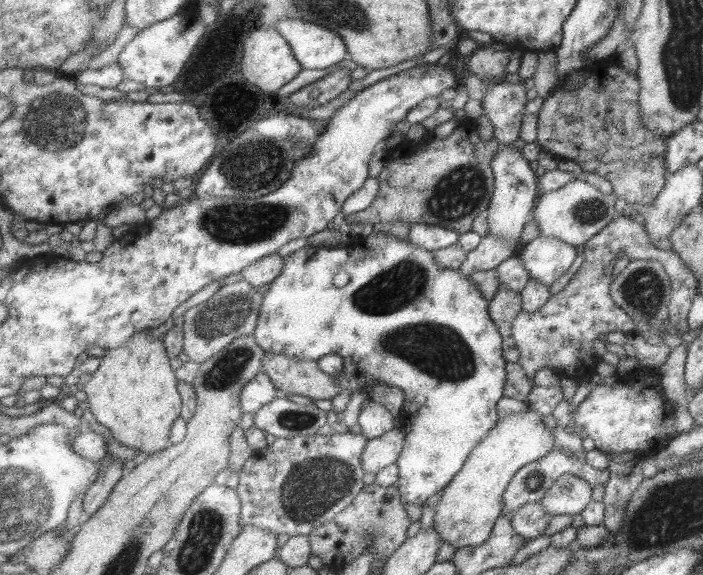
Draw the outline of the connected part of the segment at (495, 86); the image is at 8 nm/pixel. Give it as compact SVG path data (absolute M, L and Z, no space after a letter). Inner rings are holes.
M500 79L489 83L489 85L489 91L482 99L483 113L490 120L494 139L500 145L511 144L519 138L521 118L523 118L527 102L525 88L521 83L510 84Z

